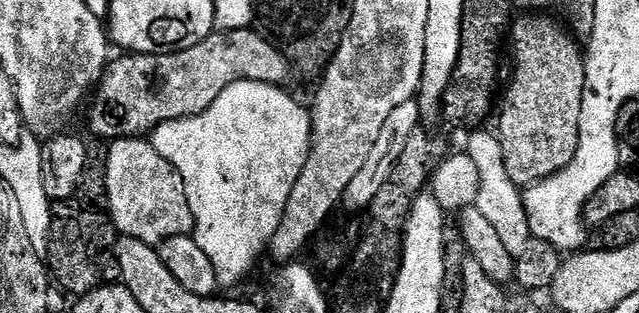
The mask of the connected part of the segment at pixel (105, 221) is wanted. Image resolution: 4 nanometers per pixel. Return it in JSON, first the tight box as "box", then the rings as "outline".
{"box":[48,205,118,297],"outline":[[[58,205],[53,208],[48,267],[53,278],[74,297],[87,295],[118,275],[116,258],[116,228],[109,216],[82,207]]]}

